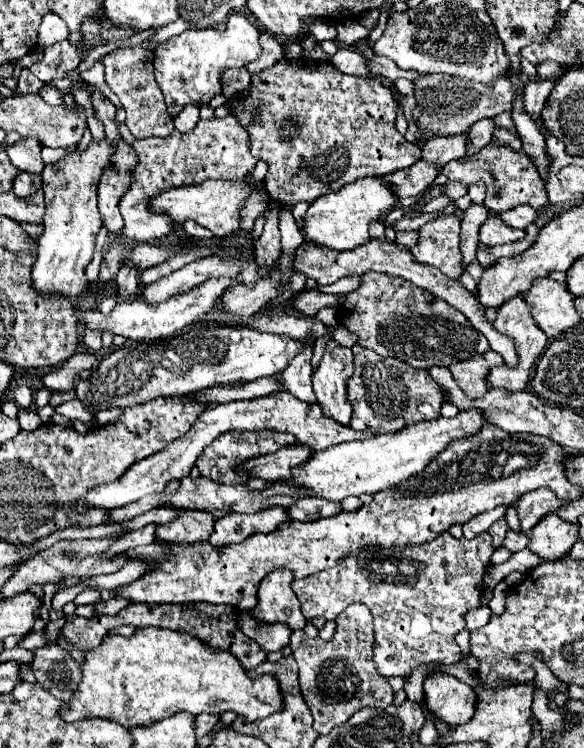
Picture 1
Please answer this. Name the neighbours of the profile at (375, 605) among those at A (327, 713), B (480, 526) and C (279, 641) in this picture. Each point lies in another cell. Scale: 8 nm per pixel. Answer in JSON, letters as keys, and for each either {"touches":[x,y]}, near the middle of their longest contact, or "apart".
{"A":{"touches":[374,639]},"B":{"touches":[474,536]},"C":"apart"}

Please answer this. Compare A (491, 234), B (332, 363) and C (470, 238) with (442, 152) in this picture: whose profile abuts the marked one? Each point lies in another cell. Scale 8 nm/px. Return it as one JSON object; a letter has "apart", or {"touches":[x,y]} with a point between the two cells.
{"A":"apart","B":"apart","C":"apart"}

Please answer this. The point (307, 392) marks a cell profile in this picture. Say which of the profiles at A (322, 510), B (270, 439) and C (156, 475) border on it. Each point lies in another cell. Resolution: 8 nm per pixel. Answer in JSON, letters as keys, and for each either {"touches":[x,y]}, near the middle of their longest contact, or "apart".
{"A":"apart","B":"apart","C":{"touches":[298,398]}}

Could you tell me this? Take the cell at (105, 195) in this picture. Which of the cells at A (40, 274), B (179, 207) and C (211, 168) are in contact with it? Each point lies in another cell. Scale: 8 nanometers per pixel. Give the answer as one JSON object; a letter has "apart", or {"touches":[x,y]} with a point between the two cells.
{"A":{"touches":[97,199]},"B":"apart","C":{"touches":[118,204]}}

